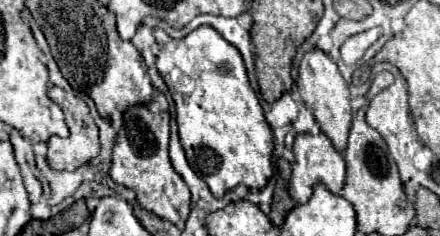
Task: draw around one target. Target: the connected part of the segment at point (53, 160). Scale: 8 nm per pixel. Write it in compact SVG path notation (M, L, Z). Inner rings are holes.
M52 86L48 96L62 108L64 116L66 116L66 126L70 130L70 136L68 138L58 138L58 136L52 136L48 140L48 164L54 168L54 170L76 170L80 166L84 166L86 162L90 162L92 158L98 156L100 152L100 144L98 144L98 126L94 124L92 116L90 116L90 110L86 106L86 102L58 86Z

